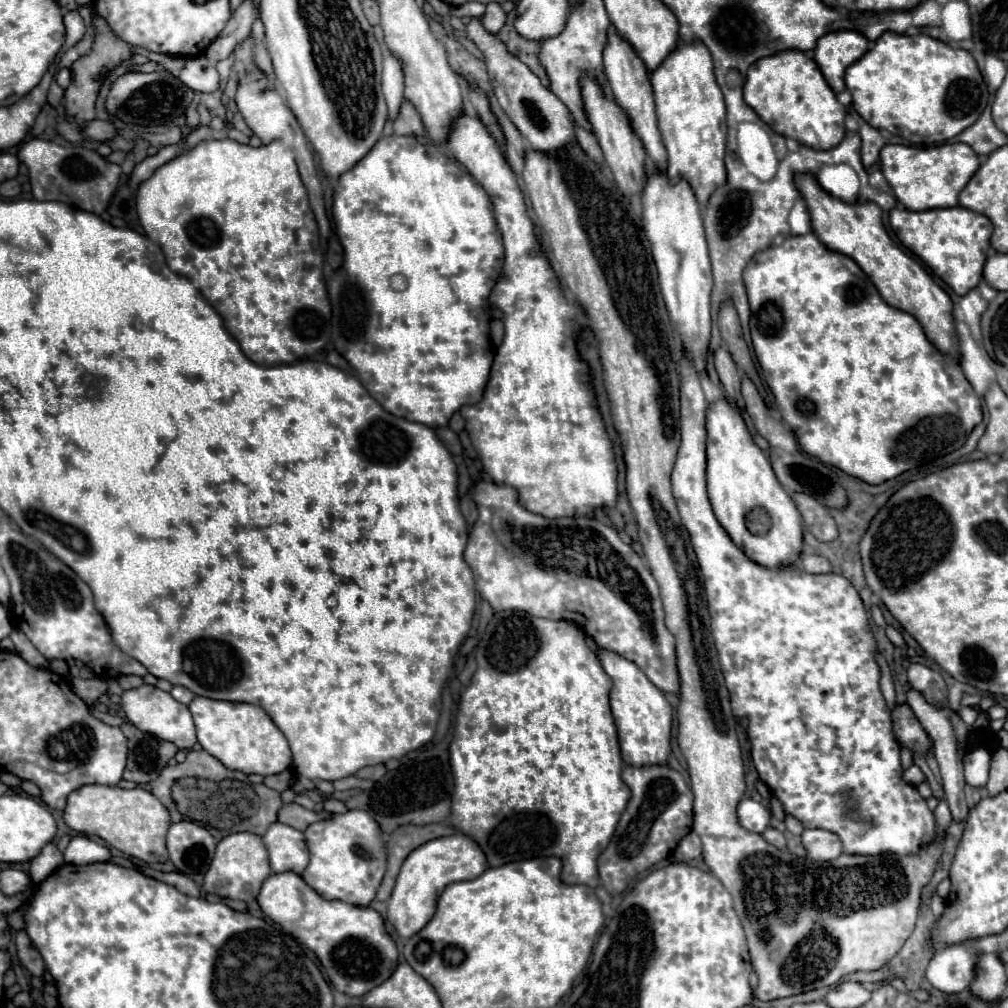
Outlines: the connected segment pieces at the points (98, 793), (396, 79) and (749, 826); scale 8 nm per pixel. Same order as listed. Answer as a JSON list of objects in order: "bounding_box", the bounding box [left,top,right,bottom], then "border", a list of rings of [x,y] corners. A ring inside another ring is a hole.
[{"bounding_box":[64,785,170,863],"border":[[[84,785],[70,793],[68,805],[64,809],[64,821],[70,829],[96,835],[104,839],[110,847],[132,855],[144,863],[164,863],[168,861],[166,833],[170,827],[170,815],[166,807],[146,789],[120,789],[108,785]]]},{"bounding_box":[382,43,404,121],"border":[[[382,43],[382,51],[384,51],[382,89],[388,103],[390,121],[394,121],[400,113],[400,105],[404,103],[404,69],[402,69],[402,61],[396,55],[392,55],[384,43]]]},{"bounding_box":[736,797,770,833],"border":[[[748,797],[740,799],[740,803],[736,807],[736,815],[738,815],[740,825],[746,831],[754,831],[754,833],[762,833],[770,823],[768,809],[764,805],[760,805],[758,801],[748,799]]]}]

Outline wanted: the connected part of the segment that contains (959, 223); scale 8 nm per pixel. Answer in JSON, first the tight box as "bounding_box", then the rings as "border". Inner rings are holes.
{"bounding_box":[890,207,992,295],"border":[[[894,207],[890,211],[890,227],[896,231],[904,247],[918,255],[934,275],[938,275],[956,295],[966,295],[982,279],[982,267],[990,249],[992,223],[986,215],[974,213],[964,207],[908,211]]]}

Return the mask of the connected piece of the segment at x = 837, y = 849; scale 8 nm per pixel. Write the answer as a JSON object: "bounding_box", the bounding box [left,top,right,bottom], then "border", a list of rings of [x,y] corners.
{"bounding_box":[802,829,842,861],"border":[[[806,829],[802,833],[802,845],[806,849],[806,857],[814,861],[832,861],[842,855],[840,839],[826,829]]]}

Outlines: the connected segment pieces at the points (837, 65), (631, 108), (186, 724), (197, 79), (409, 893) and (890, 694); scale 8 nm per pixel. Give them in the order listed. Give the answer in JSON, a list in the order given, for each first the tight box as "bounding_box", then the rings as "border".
[{"bounding_box":[814,31,868,93],"border":[[[836,31],[818,39],[814,49],[814,61],[818,63],[826,83],[834,93],[846,89],[846,67],[858,61],[868,51],[868,41],[858,31]]]},{"bounding_box":[604,31,666,173],"border":[[[616,31],[608,33],[608,45],[604,49],[604,73],[608,77],[608,87],[622,111],[626,111],[632,131],[642,141],[648,157],[652,159],[652,165],[658,167],[658,171],[666,173],[666,149],[660,139],[658,123],[656,123],[656,111],[654,111],[654,91],[650,87],[648,69],[644,67],[642,59],[636,55],[630,43],[626,43]]]},{"bounding_box":[120,685,196,749],"border":[[[140,685],[136,689],[122,693],[120,707],[126,713],[126,717],[140,731],[146,731],[146,733],[152,733],[160,739],[166,739],[166,741],[174,743],[178,749],[192,749],[196,745],[196,729],[194,729],[194,721],[192,721],[190,711],[186,705],[178,703],[170,693],[166,693],[154,685]]]},{"bounding_box":[178,55,220,93],"border":[[[204,55],[190,57],[178,77],[184,85],[188,85],[190,89],[200,91],[200,93],[212,93],[220,85],[220,75],[218,75],[216,67]]]},{"bounding_box":[388,833,486,939],"border":[[[462,833],[440,837],[414,849],[406,857],[388,901],[388,921],[394,925],[398,937],[408,939],[410,935],[416,935],[432,919],[436,911],[436,899],[446,885],[454,881],[476,879],[478,875],[484,873],[484,869],[486,857],[482,849],[468,835]]]},{"bounding_box":[876,653,896,709],"border":[[[880,653],[876,655],[876,659],[878,659],[878,665],[880,665],[880,669],[882,669],[882,681],[880,681],[880,687],[882,687],[882,695],[884,695],[886,703],[888,703],[888,707],[890,707],[890,709],[894,709],[896,697],[894,697],[894,685],[892,685],[890,667],[888,667],[888,663],[884,661],[884,657],[882,657]]]}]

